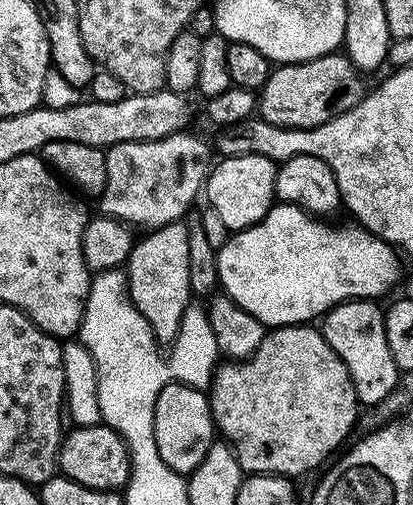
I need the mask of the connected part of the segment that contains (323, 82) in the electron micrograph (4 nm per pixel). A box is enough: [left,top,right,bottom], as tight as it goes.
[259,52,367,130]

